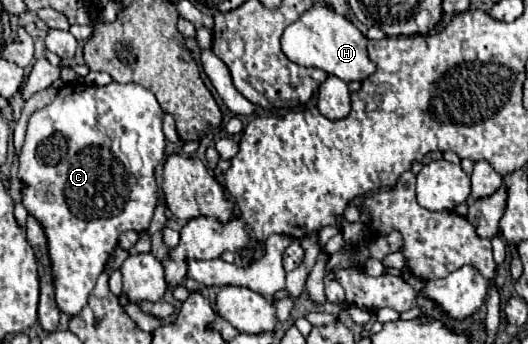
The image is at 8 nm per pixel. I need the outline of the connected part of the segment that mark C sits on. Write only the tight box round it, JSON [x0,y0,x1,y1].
[19,82,166,316]

